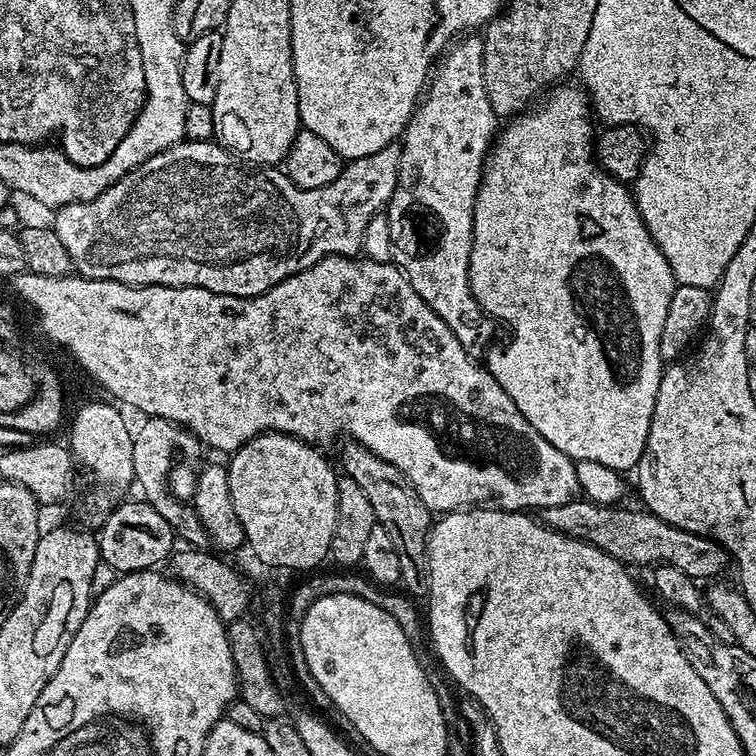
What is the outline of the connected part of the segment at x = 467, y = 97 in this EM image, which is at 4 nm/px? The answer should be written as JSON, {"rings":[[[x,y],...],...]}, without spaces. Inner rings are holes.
{"rings":[[[465,34],[455,41],[436,61],[430,79],[426,85],[426,91],[422,99],[417,103],[416,111],[408,120],[404,128],[402,137],[402,147],[400,149],[400,169],[398,170],[398,182],[394,186],[394,194],[390,202],[386,205],[388,212],[388,234],[387,239],[392,243],[392,259],[397,268],[403,272],[404,277],[414,286],[418,298],[438,314],[454,330],[454,334],[465,346],[472,346],[472,343],[480,336],[480,328],[472,320],[485,319],[486,313],[481,308],[480,303],[474,298],[472,287],[470,286],[470,246],[472,245],[472,231],[474,230],[474,202],[480,189],[480,179],[484,177],[484,161],[488,159],[488,153],[494,143],[494,137],[498,132],[498,117],[490,106],[490,98],[486,94],[486,78],[484,77],[484,41],[479,35]]]}

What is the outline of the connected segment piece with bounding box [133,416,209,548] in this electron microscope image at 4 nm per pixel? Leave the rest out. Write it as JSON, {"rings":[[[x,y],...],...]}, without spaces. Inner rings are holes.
{"rings":[[[157,416],[147,417],[144,424],[135,431],[134,440],[134,476],[133,479],[140,484],[144,490],[143,495],[154,506],[158,514],[170,523],[172,531],[177,537],[191,547],[202,548],[209,543],[208,533],[201,525],[196,509],[191,503],[180,499],[177,496],[168,494],[168,487],[173,473],[172,464],[179,450],[184,446],[193,444],[194,438],[180,425],[172,420],[158,418]]]}

